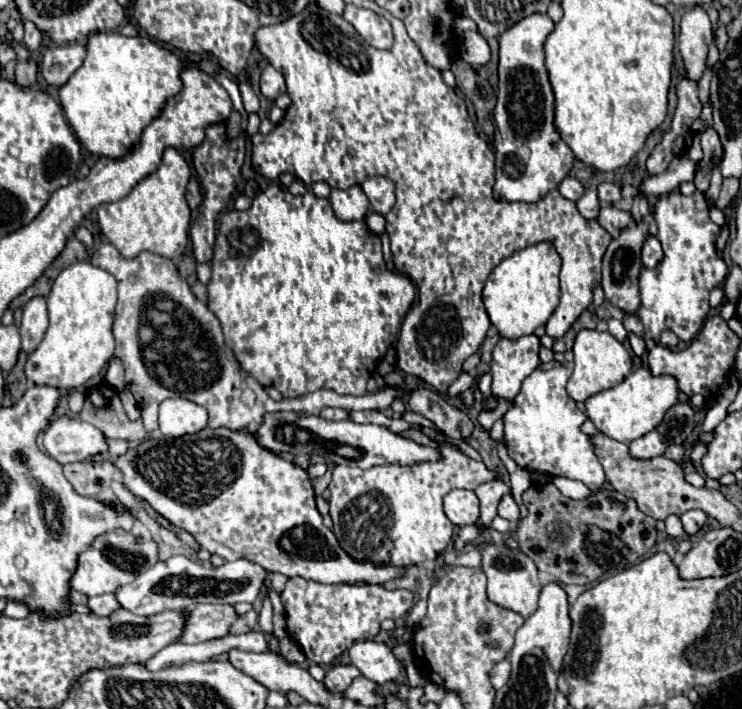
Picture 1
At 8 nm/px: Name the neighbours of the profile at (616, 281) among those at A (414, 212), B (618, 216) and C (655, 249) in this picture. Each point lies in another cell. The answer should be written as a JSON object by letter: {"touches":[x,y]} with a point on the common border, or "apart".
{"A":{"touches":[602,259]},"B":{"touches":[622,230]},"C":{"touches":[641,250]}}

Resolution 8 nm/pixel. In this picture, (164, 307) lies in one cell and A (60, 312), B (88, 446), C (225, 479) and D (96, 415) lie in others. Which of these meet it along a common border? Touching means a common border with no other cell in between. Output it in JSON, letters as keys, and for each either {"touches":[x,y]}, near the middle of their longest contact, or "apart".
{"A":{"touches":[116,301]},"B":"apart","C":{"touches":[230,429]},"D":{"touches":[144,427]}}

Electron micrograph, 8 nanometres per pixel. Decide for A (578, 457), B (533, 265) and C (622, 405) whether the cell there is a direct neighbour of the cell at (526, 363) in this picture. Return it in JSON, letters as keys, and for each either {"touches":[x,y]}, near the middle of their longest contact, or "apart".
{"A":{"touches":[522,382]},"B":{"touches":[516,338]},"C":"apart"}

